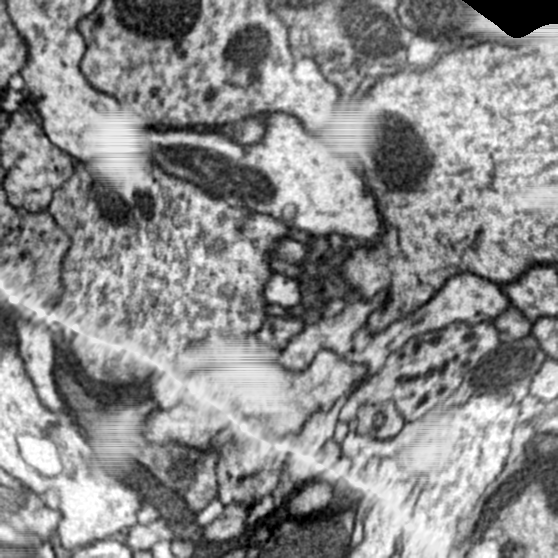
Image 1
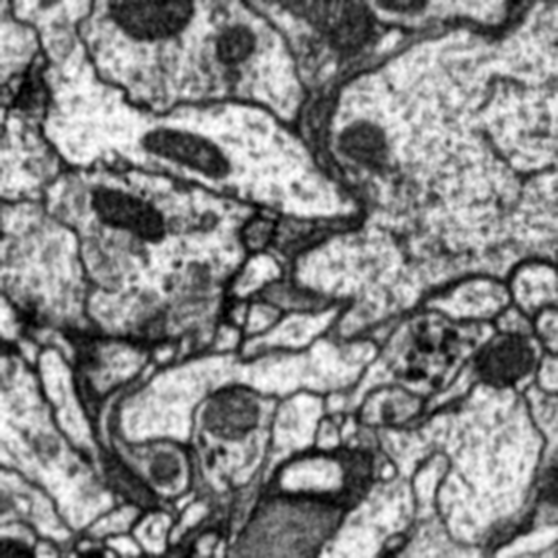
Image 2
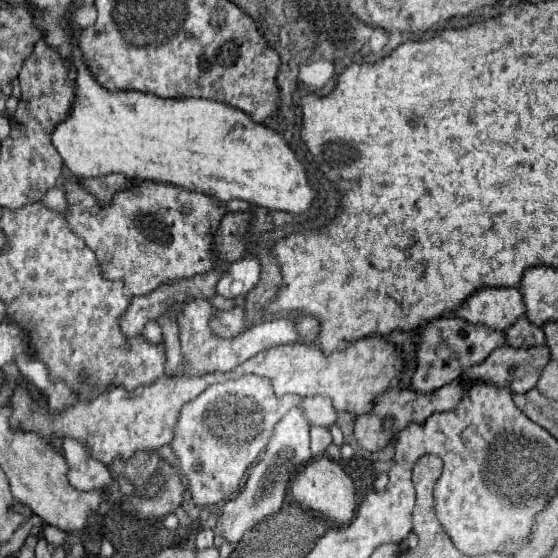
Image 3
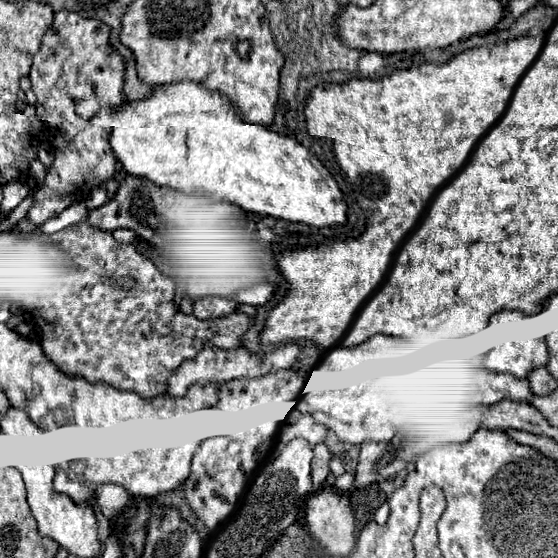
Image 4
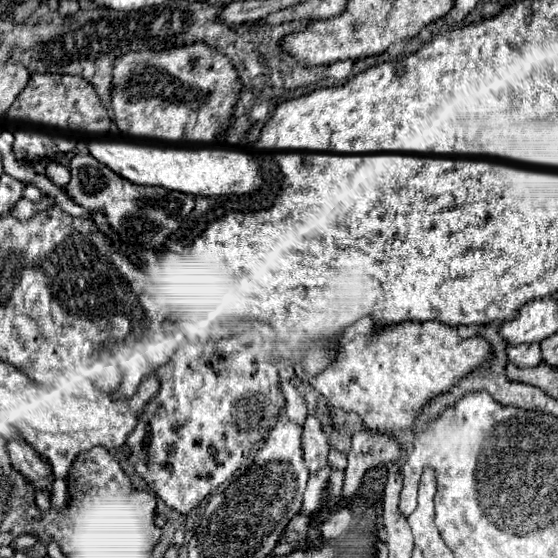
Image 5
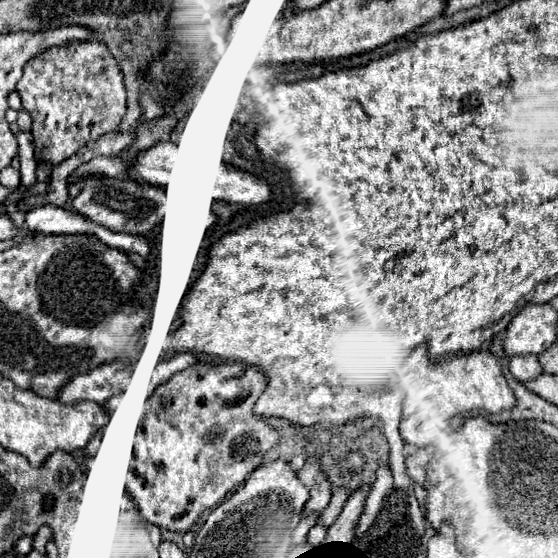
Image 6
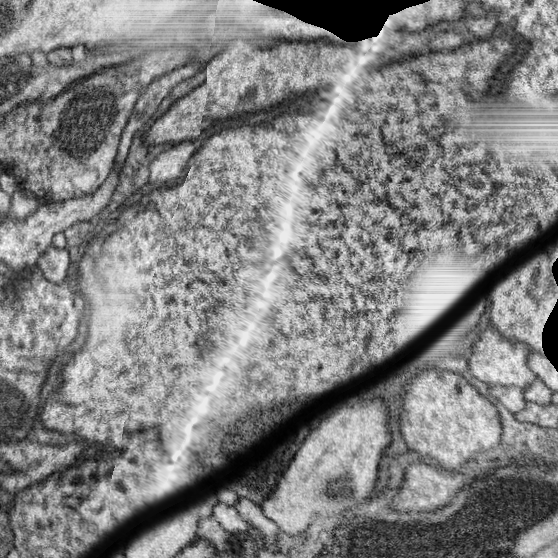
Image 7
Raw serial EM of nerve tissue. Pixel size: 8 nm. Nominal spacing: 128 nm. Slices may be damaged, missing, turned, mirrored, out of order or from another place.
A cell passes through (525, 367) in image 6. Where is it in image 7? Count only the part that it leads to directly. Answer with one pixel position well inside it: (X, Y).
(512, 398)

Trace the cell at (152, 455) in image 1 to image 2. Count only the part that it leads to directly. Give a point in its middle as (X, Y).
(163, 466)

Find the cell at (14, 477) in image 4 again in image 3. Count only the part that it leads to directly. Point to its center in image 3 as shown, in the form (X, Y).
(2, 517)

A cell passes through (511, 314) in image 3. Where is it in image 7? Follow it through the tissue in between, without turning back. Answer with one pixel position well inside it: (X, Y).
(498, 363)

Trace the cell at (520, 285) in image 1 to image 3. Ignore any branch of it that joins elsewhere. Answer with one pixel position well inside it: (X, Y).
(550, 295)

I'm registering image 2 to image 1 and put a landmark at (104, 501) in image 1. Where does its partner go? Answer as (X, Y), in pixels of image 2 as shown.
(95, 488)

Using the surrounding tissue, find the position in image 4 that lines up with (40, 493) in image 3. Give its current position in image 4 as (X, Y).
(71, 524)

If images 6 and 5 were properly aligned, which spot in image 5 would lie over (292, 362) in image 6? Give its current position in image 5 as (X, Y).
(277, 330)

